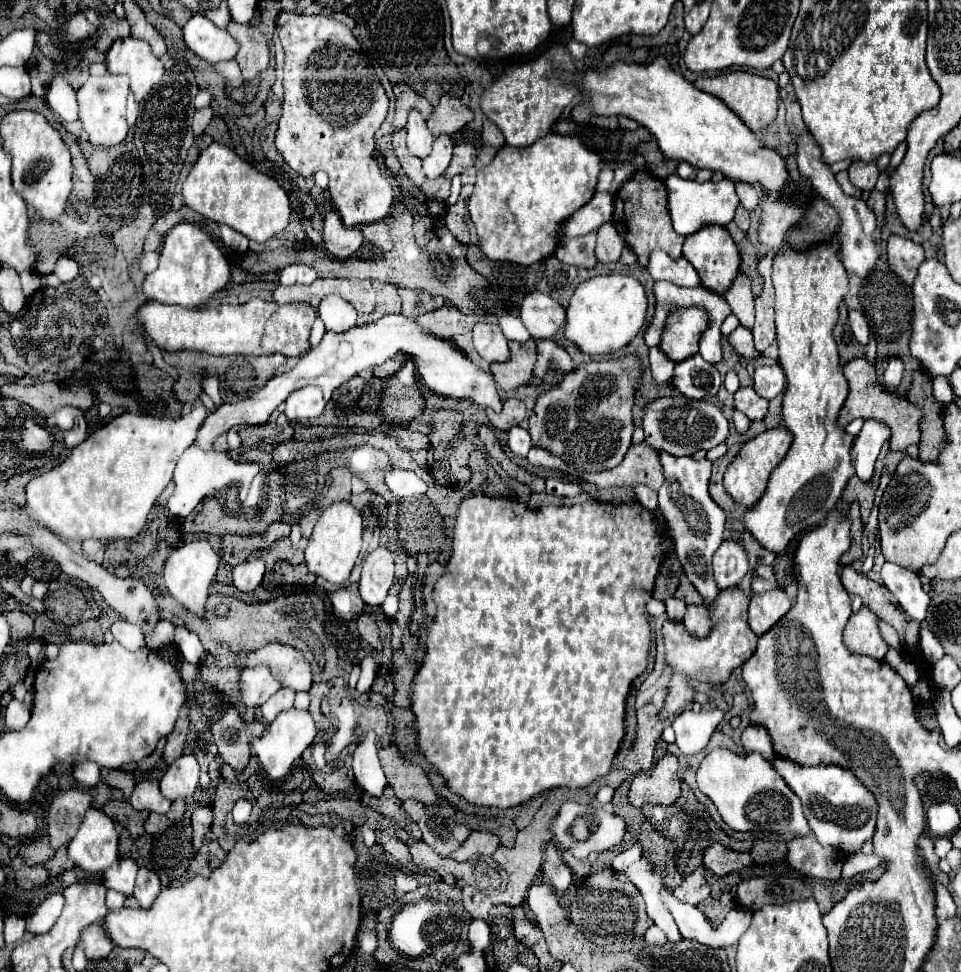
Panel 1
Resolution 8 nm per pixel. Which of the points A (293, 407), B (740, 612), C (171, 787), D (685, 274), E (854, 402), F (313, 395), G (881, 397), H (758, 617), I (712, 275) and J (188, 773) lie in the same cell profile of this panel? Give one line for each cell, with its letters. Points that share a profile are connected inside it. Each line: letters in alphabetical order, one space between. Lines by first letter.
A F
B
C J
D
E G
H
I

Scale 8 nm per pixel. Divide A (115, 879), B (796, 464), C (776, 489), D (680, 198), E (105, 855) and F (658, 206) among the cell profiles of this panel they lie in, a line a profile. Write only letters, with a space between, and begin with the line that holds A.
A
B C
D
E
F

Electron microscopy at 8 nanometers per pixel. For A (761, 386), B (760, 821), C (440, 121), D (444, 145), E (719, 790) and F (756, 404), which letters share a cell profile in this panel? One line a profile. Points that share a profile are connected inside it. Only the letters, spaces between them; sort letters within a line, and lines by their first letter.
A
B E
C
D
F

